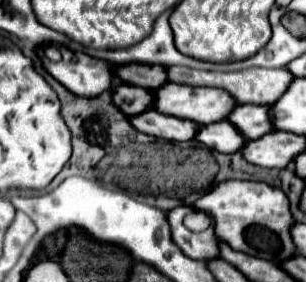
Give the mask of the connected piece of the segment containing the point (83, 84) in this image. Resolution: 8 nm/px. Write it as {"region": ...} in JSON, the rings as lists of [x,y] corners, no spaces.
{"region":[[[59,45],[63,59],[61,61],[49,61],[43,59],[43,67],[49,75],[57,77],[61,85],[65,85],[71,93],[83,95],[83,97],[97,97],[105,91],[111,91],[111,65],[107,65],[101,59],[89,57],[81,51],[71,51],[63,45]]]}

